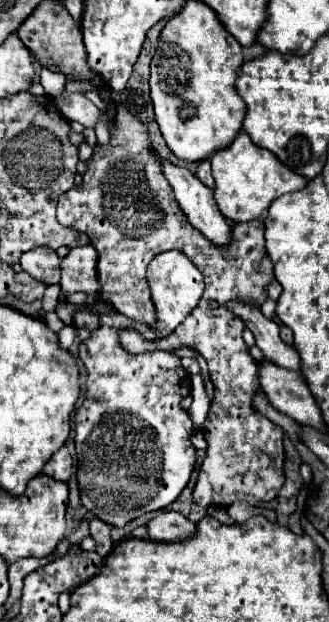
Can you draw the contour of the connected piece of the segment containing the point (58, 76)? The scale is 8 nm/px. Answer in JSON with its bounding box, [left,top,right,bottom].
[41,65,67,97]

